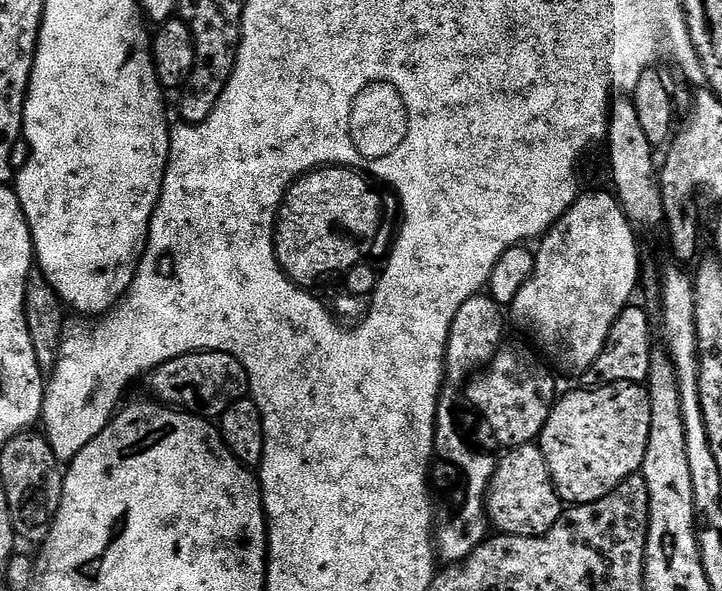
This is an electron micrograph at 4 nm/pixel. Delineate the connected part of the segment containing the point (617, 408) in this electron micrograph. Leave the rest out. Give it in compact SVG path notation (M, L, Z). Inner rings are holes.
M621 378L613 384L601 383L599 387L580 388L577 392L566 393L565 396L563 393L552 405L552 413L548 415L548 421L538 437L540 449L544 452L552 475L552 483L555 484L561 501L572 506L599 500L602 495L602 478L607 477L614 484L637 475L643 469L644 455L648 449L652 404L648 400L647 387L628 378Z

